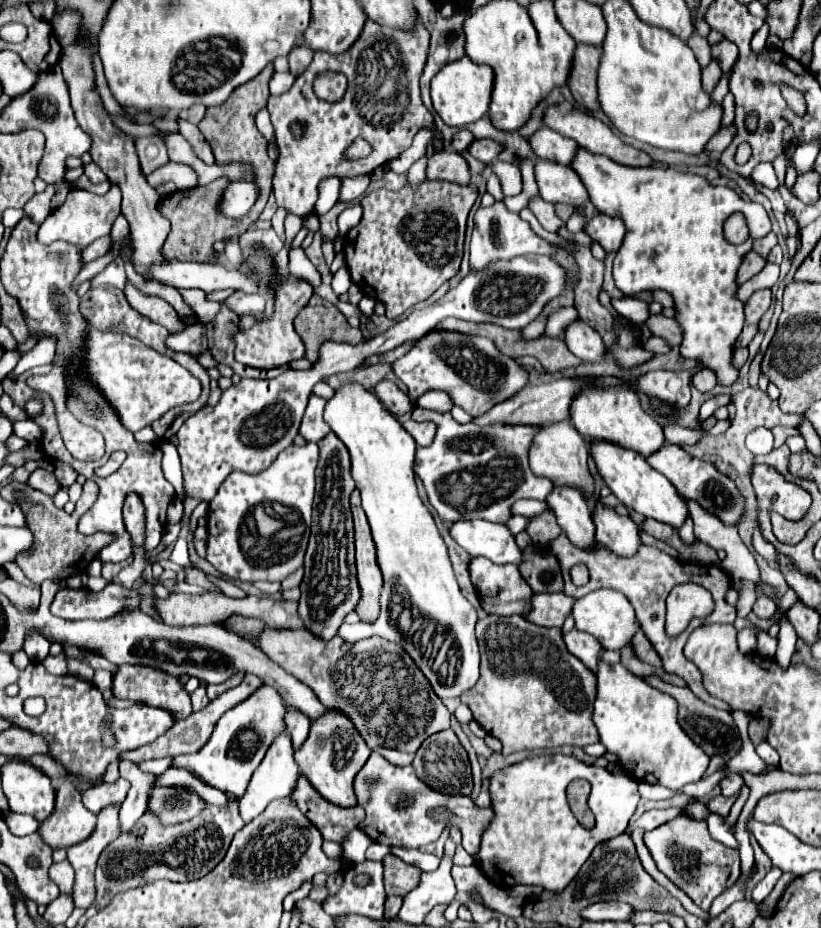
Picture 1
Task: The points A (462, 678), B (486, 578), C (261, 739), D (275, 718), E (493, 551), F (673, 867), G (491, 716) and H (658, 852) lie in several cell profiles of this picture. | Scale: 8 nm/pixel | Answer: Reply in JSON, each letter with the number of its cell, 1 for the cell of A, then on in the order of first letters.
{"A":1,"B":2,"C":3,"D":3,"E":4,"F":5,"G":6,"H":5}

